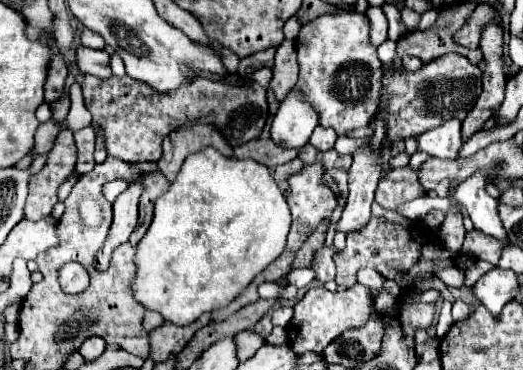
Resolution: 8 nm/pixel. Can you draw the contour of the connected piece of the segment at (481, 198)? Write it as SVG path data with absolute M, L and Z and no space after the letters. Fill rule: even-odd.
M477 172L477 176L471 176L469 180L465 180L465 184L459 184L457 190L453 192L453 196L435 198L433 210L441 210L443 214L447 214L451 202L455 200L459 206L467 208L467 214L473 220L477 230L505 242L507 232L499 218L499 210L497 210L499 202L485 192L485 184L487 184L485 174Z

